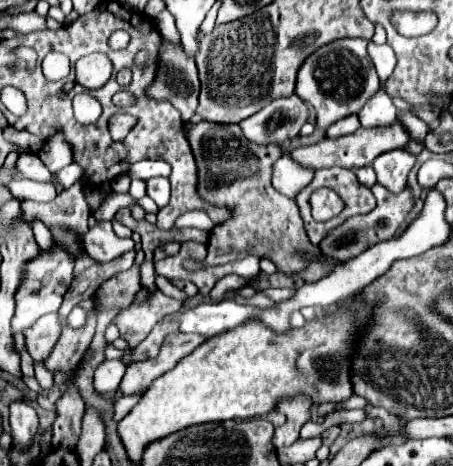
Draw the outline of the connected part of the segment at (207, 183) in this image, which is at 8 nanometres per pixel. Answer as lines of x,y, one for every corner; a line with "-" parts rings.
190,123
186,131
198,167
198,195
218,207
230,207
232,217
210,231
206,265
224,265
248,255
268,257
288,277
314,263
322,251
310,243
296,203
272,187
272,167
282,157
280,147
264,147
244,139
238,125

